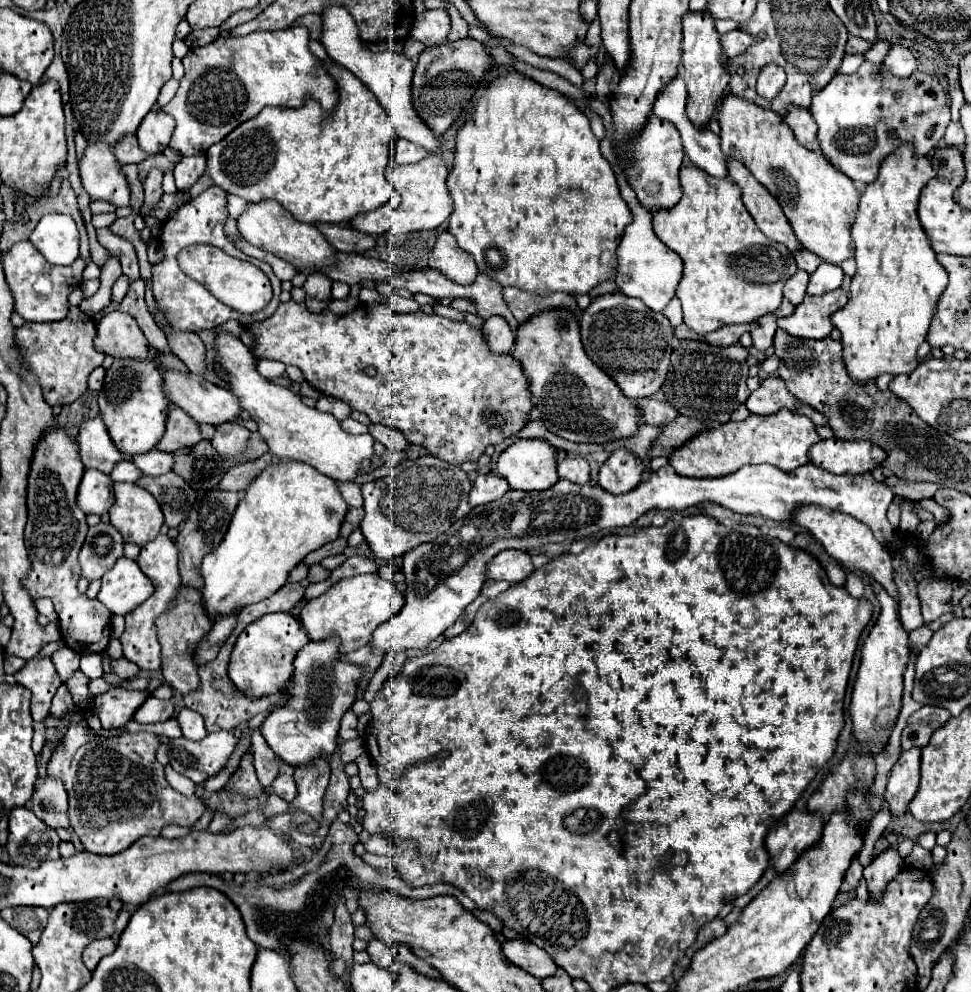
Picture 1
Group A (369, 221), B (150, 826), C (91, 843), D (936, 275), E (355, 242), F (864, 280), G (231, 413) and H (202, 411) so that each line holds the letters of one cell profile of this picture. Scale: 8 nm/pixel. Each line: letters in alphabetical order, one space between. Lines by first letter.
A
B C
D F
E
G H

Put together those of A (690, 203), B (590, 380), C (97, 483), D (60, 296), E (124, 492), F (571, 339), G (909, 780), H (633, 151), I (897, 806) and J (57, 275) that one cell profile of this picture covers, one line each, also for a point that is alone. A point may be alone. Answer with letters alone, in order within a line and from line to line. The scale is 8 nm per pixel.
A
B F
C
D J
E
G I
H

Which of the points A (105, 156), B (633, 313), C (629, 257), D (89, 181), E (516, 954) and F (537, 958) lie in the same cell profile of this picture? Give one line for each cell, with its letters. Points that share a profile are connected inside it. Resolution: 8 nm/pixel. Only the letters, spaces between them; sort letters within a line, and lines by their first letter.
A D
B
C
E F

